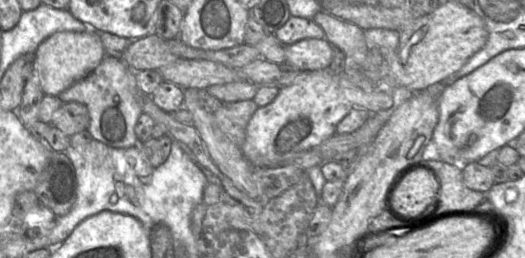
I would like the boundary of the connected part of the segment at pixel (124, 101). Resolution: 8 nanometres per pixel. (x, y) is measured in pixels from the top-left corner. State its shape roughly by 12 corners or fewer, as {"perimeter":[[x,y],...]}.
{"perimeter":[[106,55],[58,95],[86,105],[95,140],[138,143],[136,72]]}

